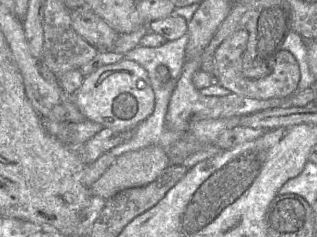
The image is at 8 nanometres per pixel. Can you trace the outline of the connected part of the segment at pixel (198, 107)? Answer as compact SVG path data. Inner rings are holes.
M200 55L193 59L186 60L180 77L177 79L176 86L171 94L167 113L165 116L166 127L172 131L186 132L193 116L204 118L219 119L234 116L244 116L261 110L268 110L282 107L286 98L272 99L252 99L231 93L226 96L211 97L200 93L192 81L193 75L200 70Z

